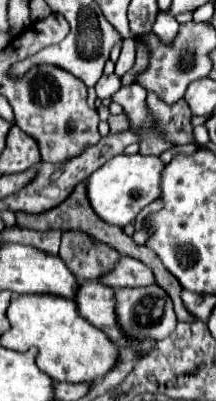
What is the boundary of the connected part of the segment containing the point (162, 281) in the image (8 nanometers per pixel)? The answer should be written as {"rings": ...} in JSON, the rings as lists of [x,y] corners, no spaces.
{"rings":[[[84,182],[78,184],[78,188],[72,192],[72,196],[70,196],[68,200],[64,200],[58,208],[54,208],[54,210],[50,210],[50,212],[42,212],[42,216],[26,216],[26,214],[20,212],[20,214],[16,214],[16,222],[18,222],[20,228],[32,228],[32,230],[40,230],[40,232],[44,232],[44,230],[48,230],[48,228],[58,228],[58,230],[62,230],[62,232],[78,230],[78,232],[88,234],[92,240],[110,244],[116,252],[120,252],[120,254],[124,254],[124,256],[130,256],[130,258],[136,258],[136,260],[140,260],[140,262],[144,262],[148,268],[152,268],[152,272],[154,272],[154,276],[156,276],[156,284],[162,286],[162,288],[168,292],[168,296],[172,298],[172,302],[174,302],[174,312],[176,312],[178,320],[182,320],[182,322],[194,320],[194,316],[190,316],[190,314],[186,312],[186,308],[182,308],[182,300],[180,300],[182,286],[178,284],[178,280],[174,280],[174,276],[170,276],[170,272],[166,272],[164,264],[158,260],[158,256],[156,256],[148,246],[138,246],[130,236],[126,236],[126,234],[122,232],[122,228],[112,226],[112,224],[106,224],[106,222],[92,210],[92,206],[90,206],[90,202],[88,202],[88,192],[86,192],[86,184],[84,184]]]}

